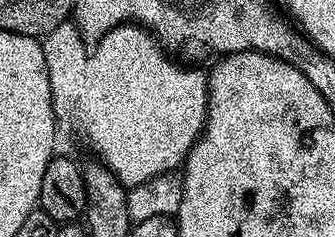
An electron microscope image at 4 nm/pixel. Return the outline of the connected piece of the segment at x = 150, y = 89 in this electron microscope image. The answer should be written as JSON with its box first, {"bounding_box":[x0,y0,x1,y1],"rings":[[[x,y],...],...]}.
{"bounding_box":[43,21,209,189],"rings":[[[66,21],[60,23],[53,30],[52,35],[44,36],[43,46],[45,48],[45,60],[49,70],[49,80],[51,81],[51,101],[53,102],[53,112],[57,115],[62,124],[70,123],[79,134],[85,138],[85,143],[94,151],[96,158],[104,166],[117,174],[118,181],[126,189],[137,187],[143,181],[151,181],[151,177],[159,177],[176,172],[184,164],[185,158],[188,157],[189,151],[197,144],[197,139],[201,136],[201,130],[205,127],[205,118],[209,112],[209,81],[206,72],[203,70],[196,71],[196,66],[186,65],[184,62],[172,63],[168,59],[166,48],[157,42],[156,35],[152,31],[135,23],[122,23],[121,26],[111,29],[107,34],[96,40],[93,55],[89,55],[90,44],[84,35],[77,29],[76,22]]]}

